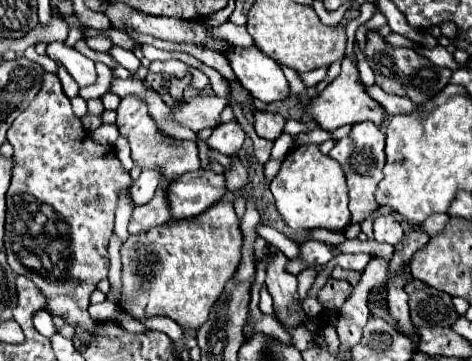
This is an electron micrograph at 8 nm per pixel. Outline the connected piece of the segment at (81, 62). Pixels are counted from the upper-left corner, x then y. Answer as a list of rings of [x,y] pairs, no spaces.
[[[49,42],[47,56],[55,62],[59,60],[65,66],[65,70],[75,78],[75,82],[79,86],[89,86],[97,80],[95,62],[89,60],[87,56],[83,56],[81,52],[77,52],[75,48],[67,46],[65,42]]]

